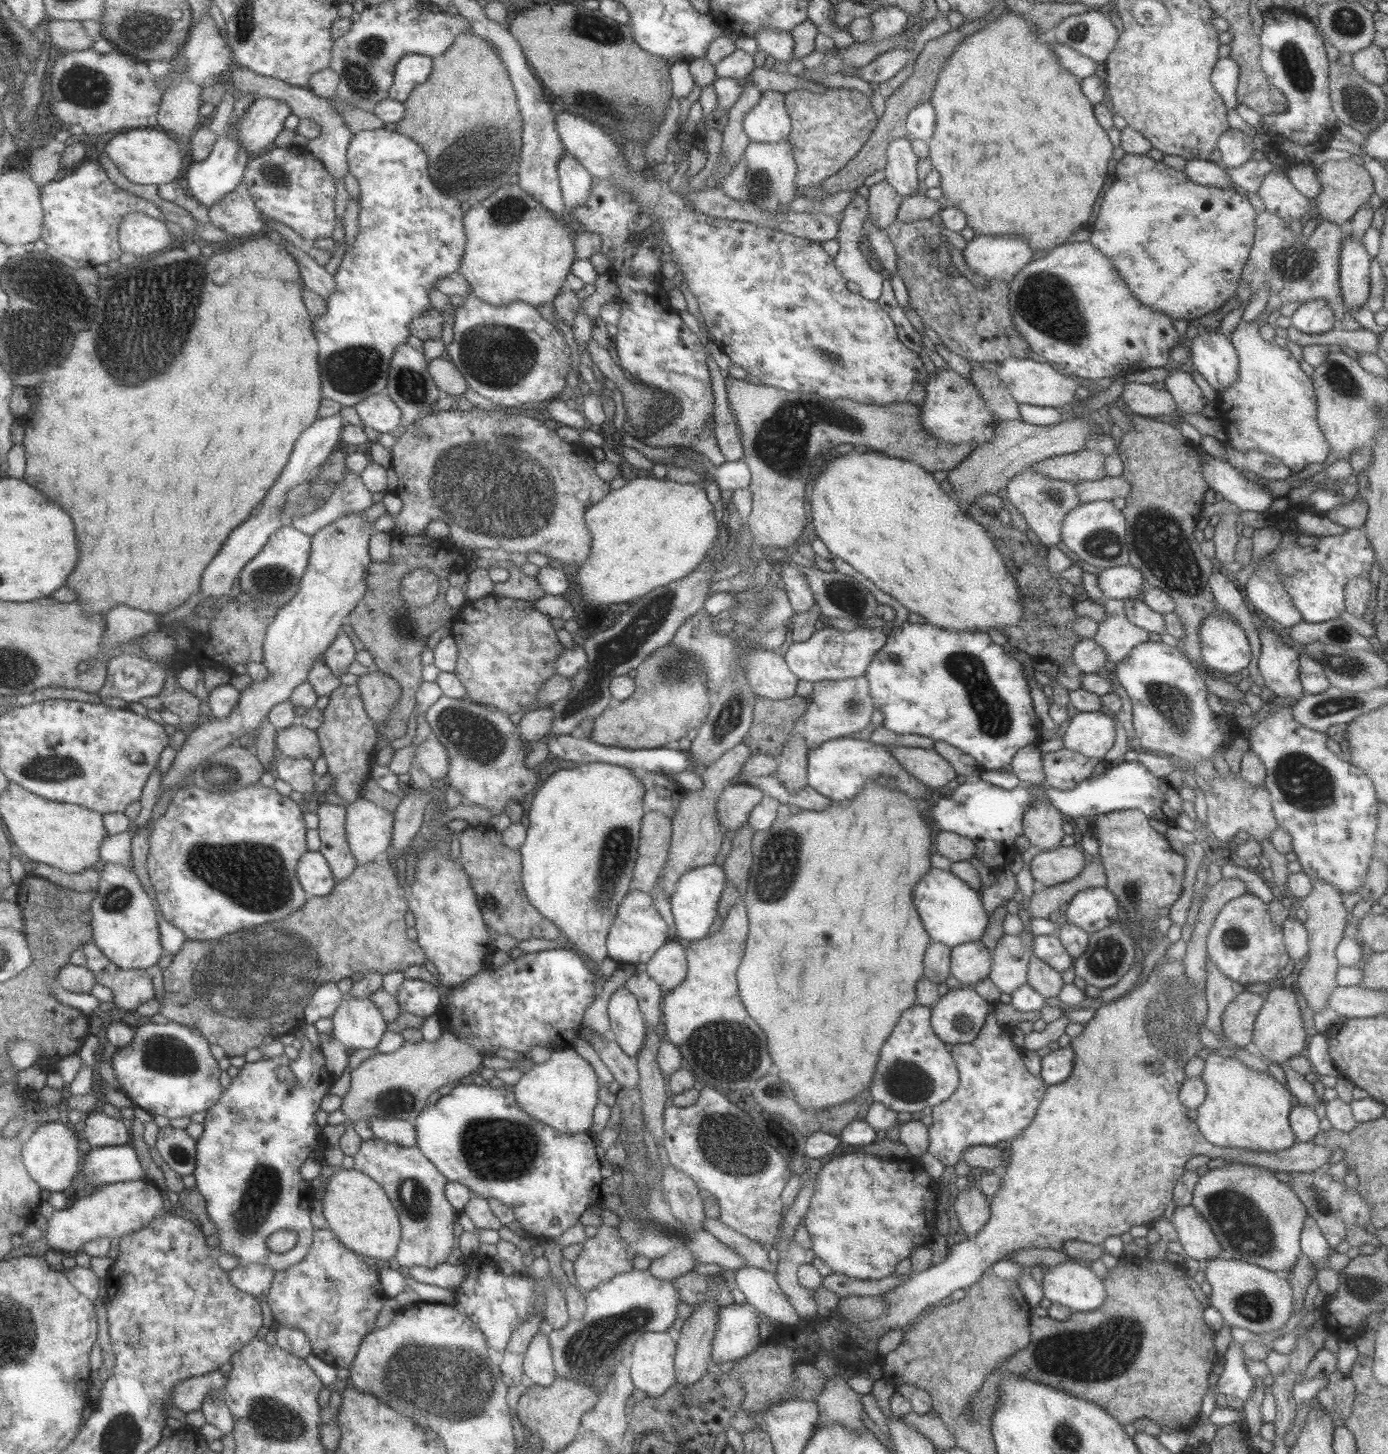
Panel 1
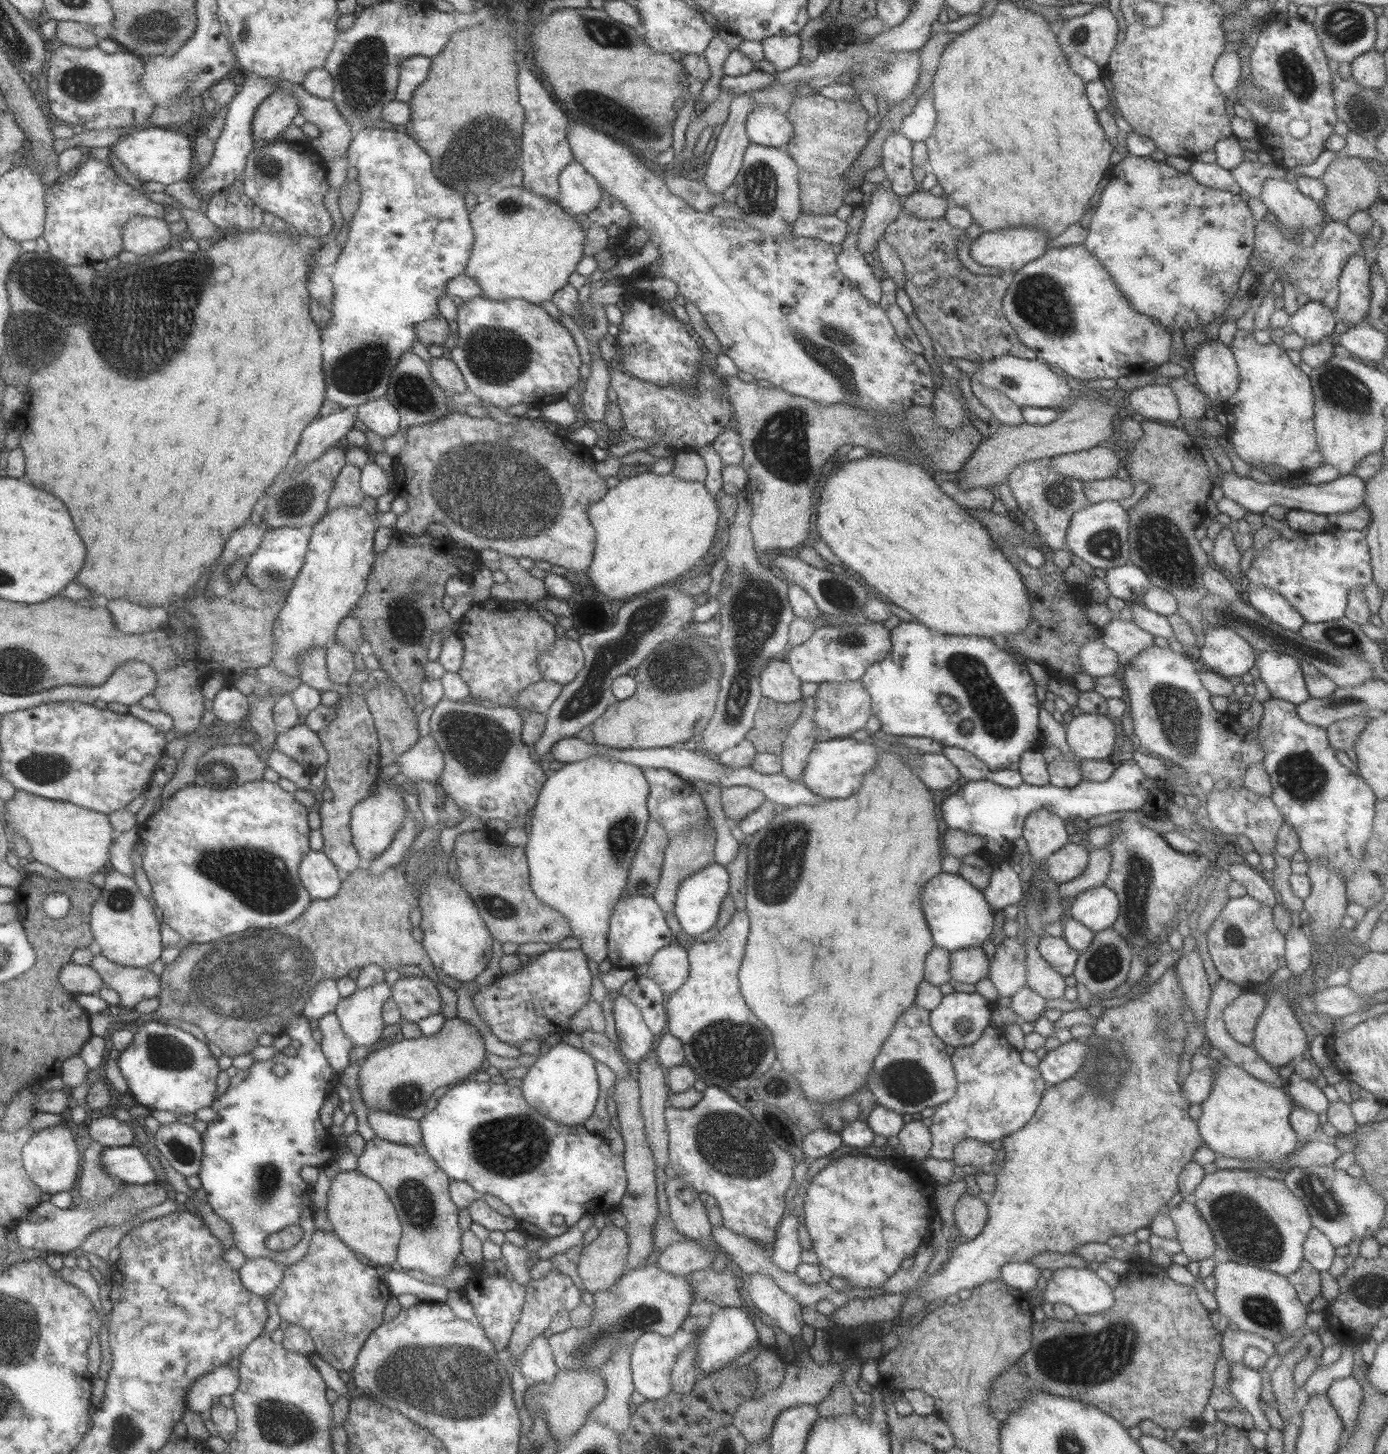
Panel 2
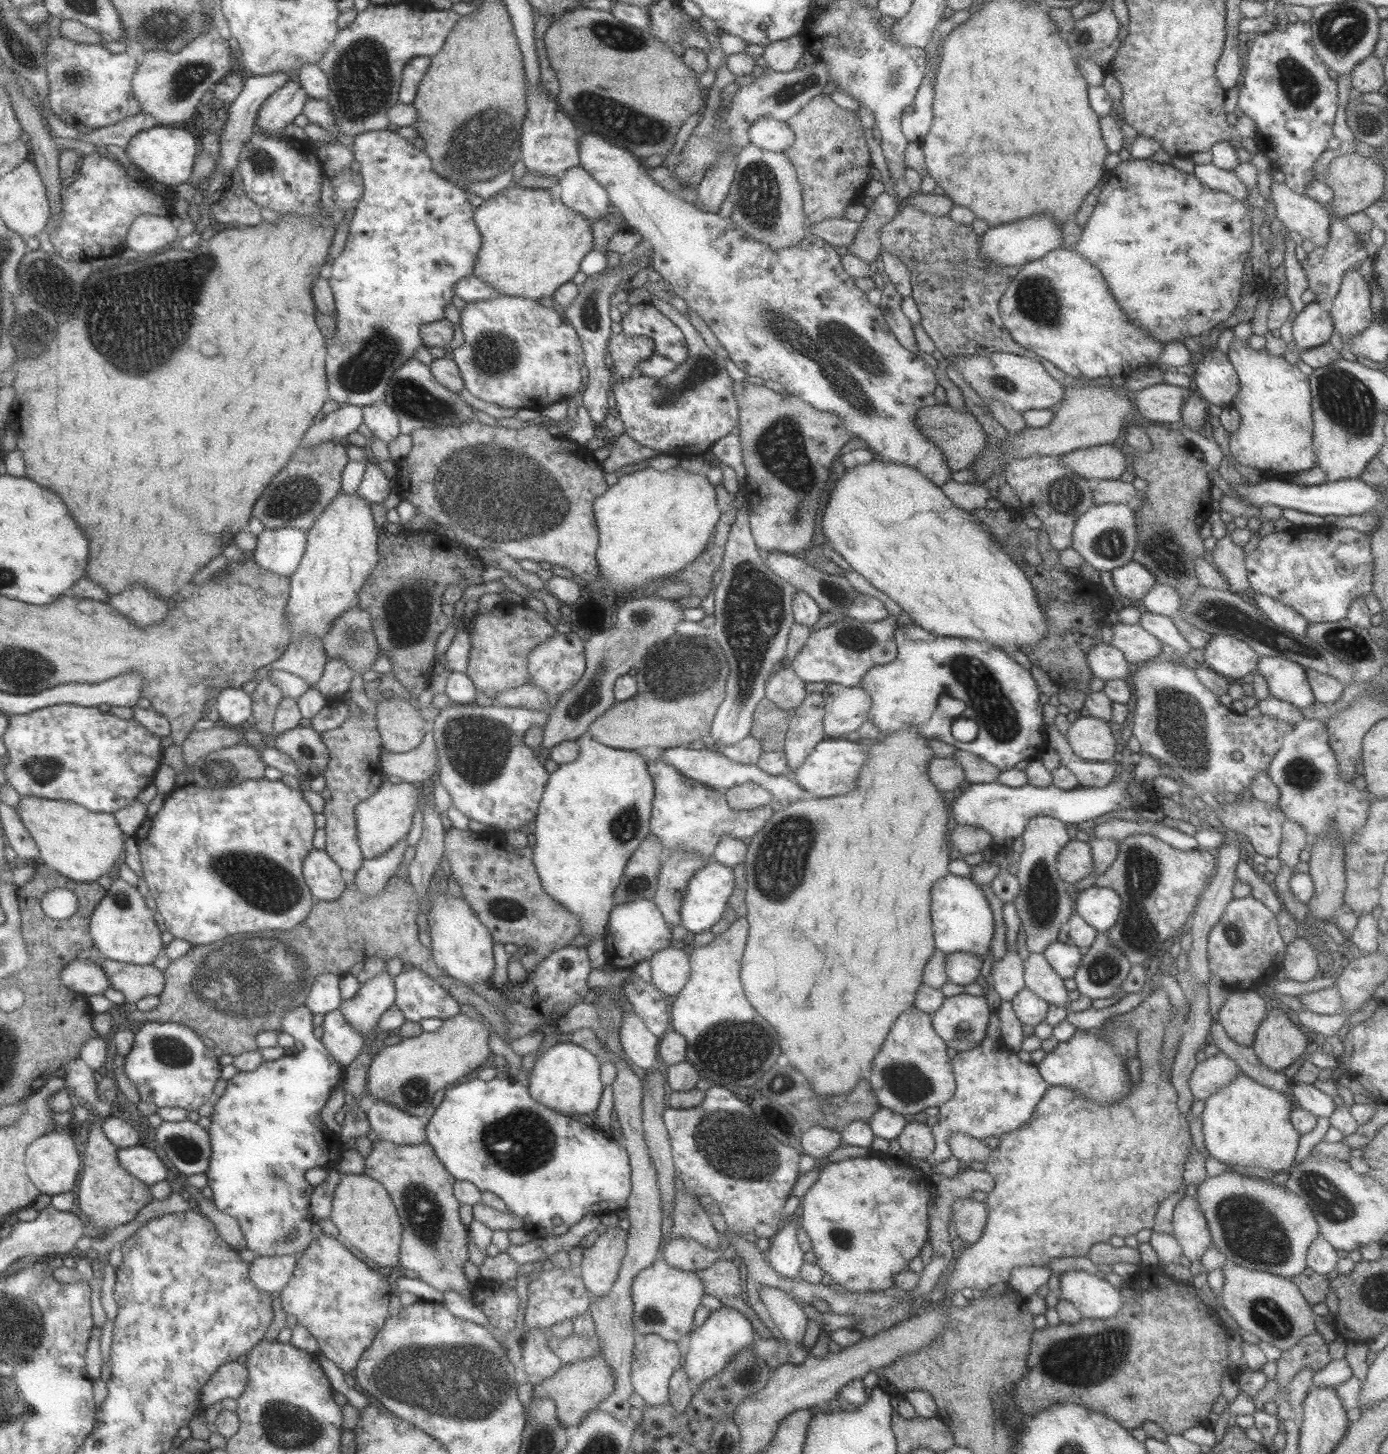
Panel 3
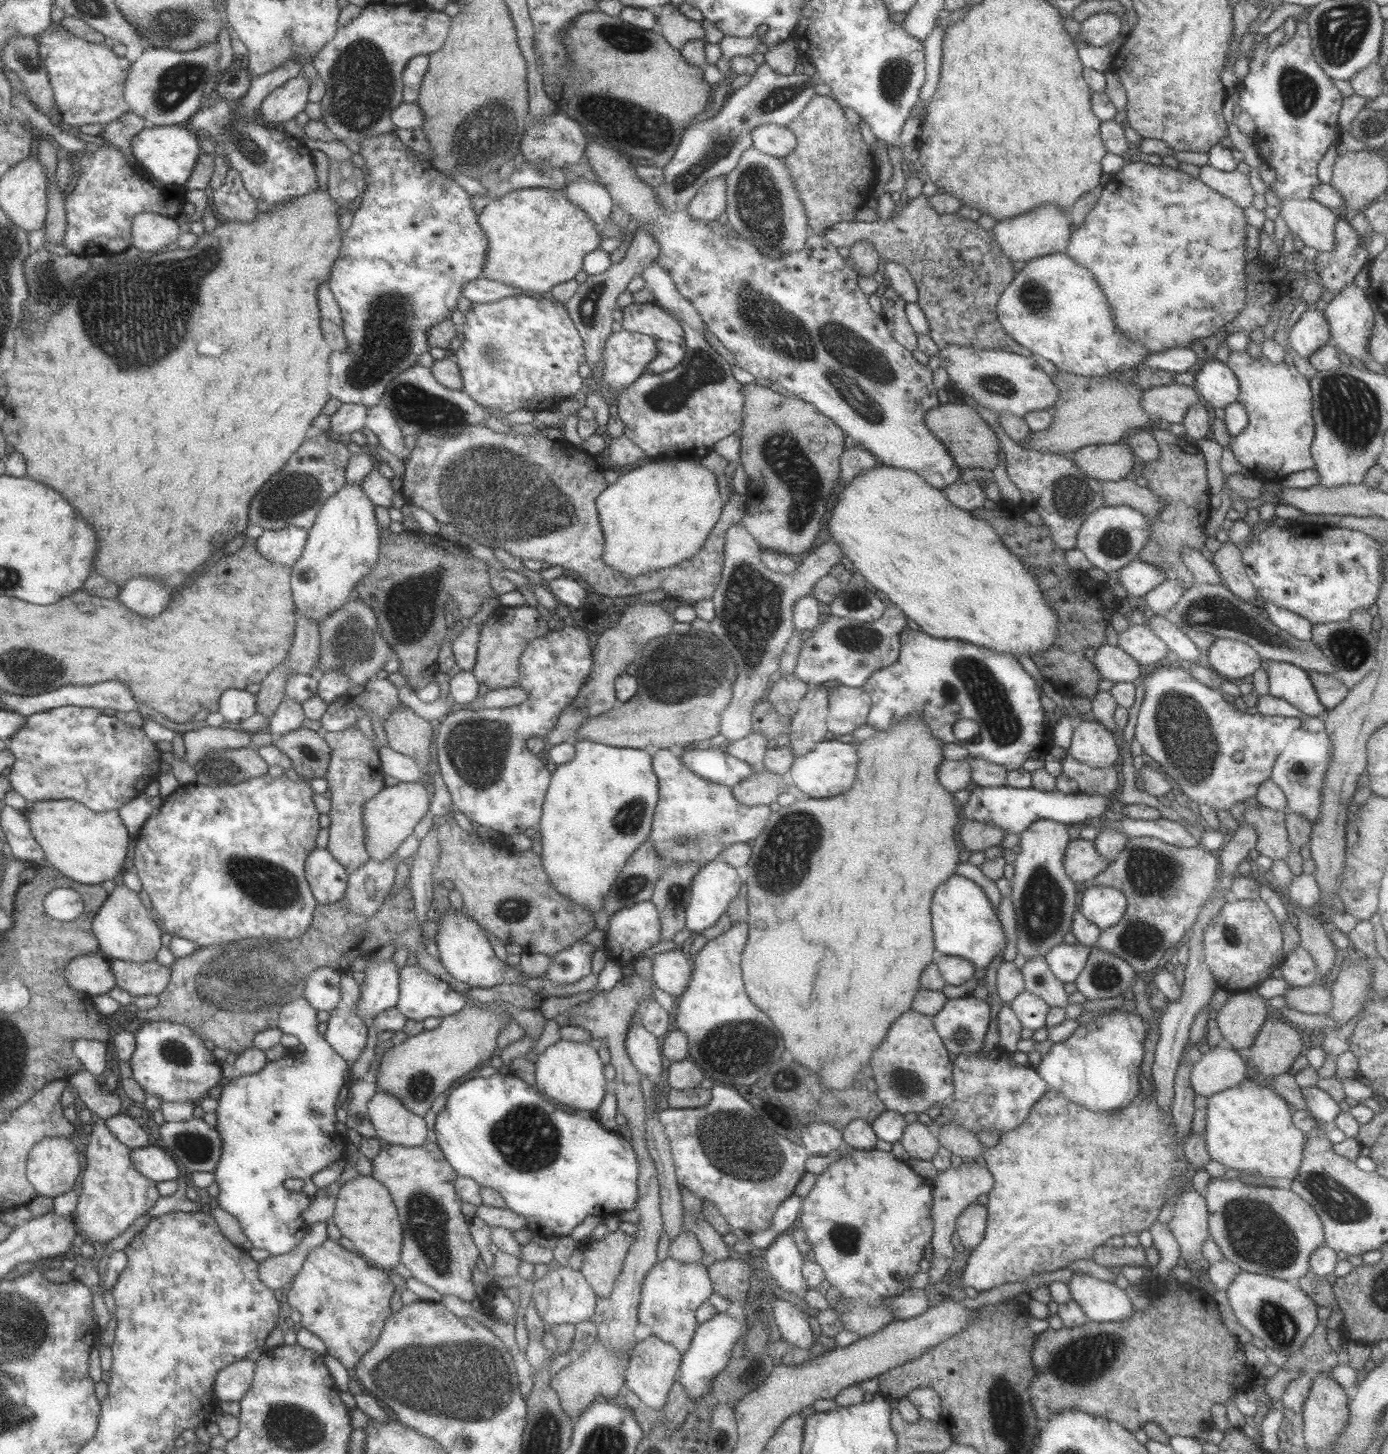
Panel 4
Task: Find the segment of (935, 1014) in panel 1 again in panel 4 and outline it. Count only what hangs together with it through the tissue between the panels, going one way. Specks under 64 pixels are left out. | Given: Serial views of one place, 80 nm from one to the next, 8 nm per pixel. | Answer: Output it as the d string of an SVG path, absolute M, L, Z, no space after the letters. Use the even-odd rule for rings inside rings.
M966 994L965 997L947 999L942 1010L933 1016L934 1028L940 1036L945 1048L955 1054L976 1054L985 1046L984 1038L990 1024L990 1005L985 1000Z

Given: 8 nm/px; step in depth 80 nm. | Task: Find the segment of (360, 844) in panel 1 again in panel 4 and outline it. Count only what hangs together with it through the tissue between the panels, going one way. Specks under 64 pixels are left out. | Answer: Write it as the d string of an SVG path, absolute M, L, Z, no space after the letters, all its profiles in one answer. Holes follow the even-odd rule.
M400 782L394 786L385 786L376 796L367 800L362 809L362 818L366 830L366 850L369 858L377 861L383 861L394 854L395 850L402 845L413 833L414 826L420 822L420 819L429 814L428 792L420 782Z

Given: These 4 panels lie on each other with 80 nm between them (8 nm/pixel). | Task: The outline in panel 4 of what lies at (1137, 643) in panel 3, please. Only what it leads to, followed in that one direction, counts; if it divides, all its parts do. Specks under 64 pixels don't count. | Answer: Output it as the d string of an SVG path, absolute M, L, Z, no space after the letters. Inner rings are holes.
M1129 625L1118 638L1118 647L1140 664L1159 664L1164 657L1173 657L1169 646L1145 625Z

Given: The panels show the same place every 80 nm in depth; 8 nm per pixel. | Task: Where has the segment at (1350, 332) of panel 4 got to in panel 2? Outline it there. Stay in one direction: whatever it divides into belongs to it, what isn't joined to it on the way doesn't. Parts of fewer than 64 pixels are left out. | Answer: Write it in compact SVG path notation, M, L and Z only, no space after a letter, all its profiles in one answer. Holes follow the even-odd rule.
M1352 255L1347 258L1339 278L1336 317L1349 322L1350 327L1361 323L1369 313L1370 298L1372 288L1368 261L1365 255Z

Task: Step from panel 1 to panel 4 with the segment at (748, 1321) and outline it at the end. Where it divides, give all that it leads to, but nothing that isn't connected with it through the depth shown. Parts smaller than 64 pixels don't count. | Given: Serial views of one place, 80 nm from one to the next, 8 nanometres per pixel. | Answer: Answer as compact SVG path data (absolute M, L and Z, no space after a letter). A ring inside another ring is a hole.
M717 1312L707 1322L700 1323L695 1330L690 1346L682 1357L680 1365L682 1374L680 1381L693 1402L704 1400L708 1396L713 1380L723 1372L729 1360L734 1356L737 1342L747 1334L745 1323L736 1320L734 1316L728 1316L725 1312Z

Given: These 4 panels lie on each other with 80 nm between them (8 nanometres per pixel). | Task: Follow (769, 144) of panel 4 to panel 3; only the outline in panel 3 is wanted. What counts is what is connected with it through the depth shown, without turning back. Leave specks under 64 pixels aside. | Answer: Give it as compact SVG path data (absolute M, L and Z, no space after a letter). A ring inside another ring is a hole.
M758 118L748 129L750 143L772 152L785 152L794 142L795 134L791 126L776 118Z

